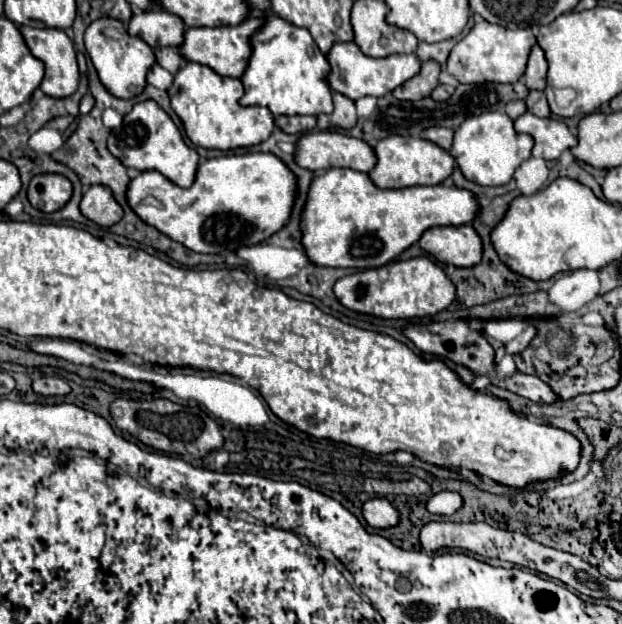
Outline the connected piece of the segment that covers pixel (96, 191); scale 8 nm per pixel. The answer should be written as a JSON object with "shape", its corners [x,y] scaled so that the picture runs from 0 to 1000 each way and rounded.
{"shape":[[[145,298],[132,314],[129,340],[158,362],[180,362],[196,349],[196,333],[170,298]]]}

